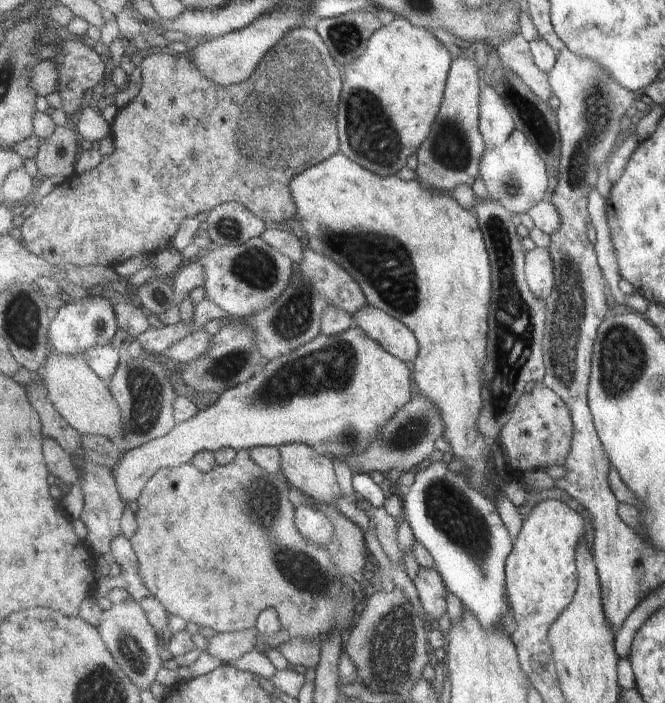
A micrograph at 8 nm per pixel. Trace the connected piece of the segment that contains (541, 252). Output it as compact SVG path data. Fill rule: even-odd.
M546 248L526 252L526 276L535 296L547 301L555 291L555 268Z

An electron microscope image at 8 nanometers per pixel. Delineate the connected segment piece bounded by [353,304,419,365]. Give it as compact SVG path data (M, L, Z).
M370 304L355 313L353 318L356 327L367 332L367 336L379 342L393 356L411 365L417 360L419 356L418 337L402 321L395 320L381 308Z

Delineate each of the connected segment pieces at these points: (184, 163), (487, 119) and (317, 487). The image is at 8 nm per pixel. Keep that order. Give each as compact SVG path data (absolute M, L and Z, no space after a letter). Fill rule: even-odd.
M301 25L293 28L277 46L271 48L249 80L231 88L221 88L221 86L213 84L209 78L205 78L203 74L199 74L197 66L193 66L191 60L187 60L187 56L174 53L150 55L140 64L143 86L139 95L128 106L118 109L112 124L110 137L113 139L115 150L111 155L103 156L101 166L97 166L90 172L77 172L71 175L57 185L39 204L35 205L34 213L25 219L19 228L23 244L32 254L53 265L63 265L69 262L72 265L80 265L80 267L81 265L82 267L99 265L113 268L122 262L127 262L129 258L156 254L161 242L171 243L177 236L183 218L196 218L199 212L211 212L221 204L232 201L243 204L263 223L276 222L279 224L283 223L283 220L290 220L294 223L298 209L291 193L291 182L308 168L319 165L331 156L341 153L341 142L337 132L339 104L343 96L344 81L341 80L341 72L337 67L333 56L329 54L327 44L316 32L314 25Z
M482 86L480 106L480 131L486 148L501 148L516 129L515 120L493 86Z
M285 444L279 448L282 460L282 473L288 479L289 484L301 491L308 501L315 505L335 504L339 498L345 497L343 490L337 482L333 460L316 452L307 444Z

